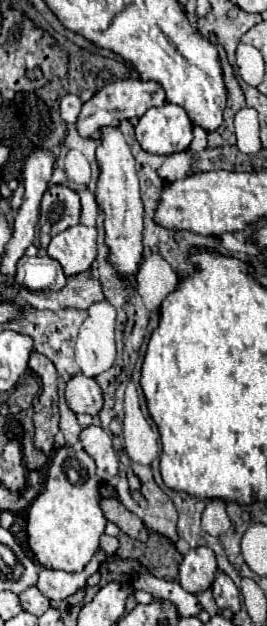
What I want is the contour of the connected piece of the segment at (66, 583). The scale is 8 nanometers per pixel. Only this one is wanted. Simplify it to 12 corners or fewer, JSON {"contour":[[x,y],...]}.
{"contour":[[98,550],[82,572],[42,570],[38,590],[64,600],[86,586],[110,554]]}

